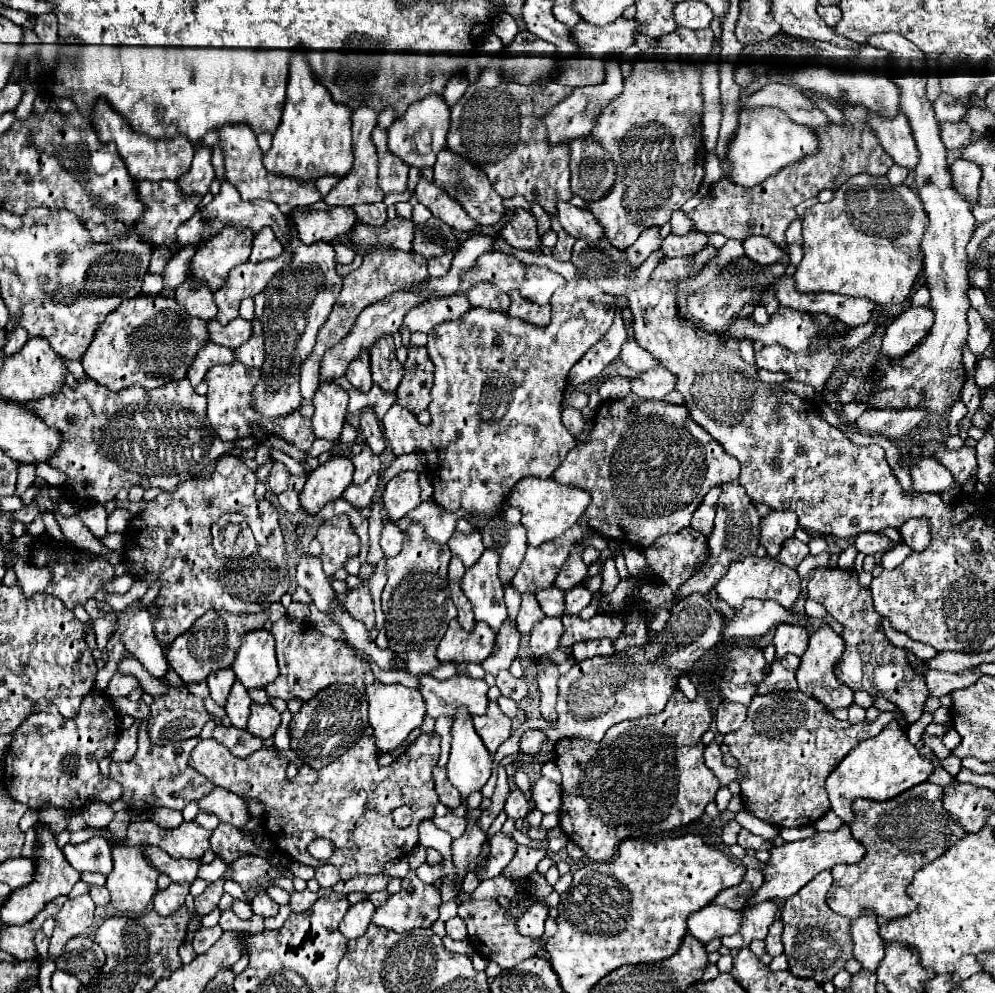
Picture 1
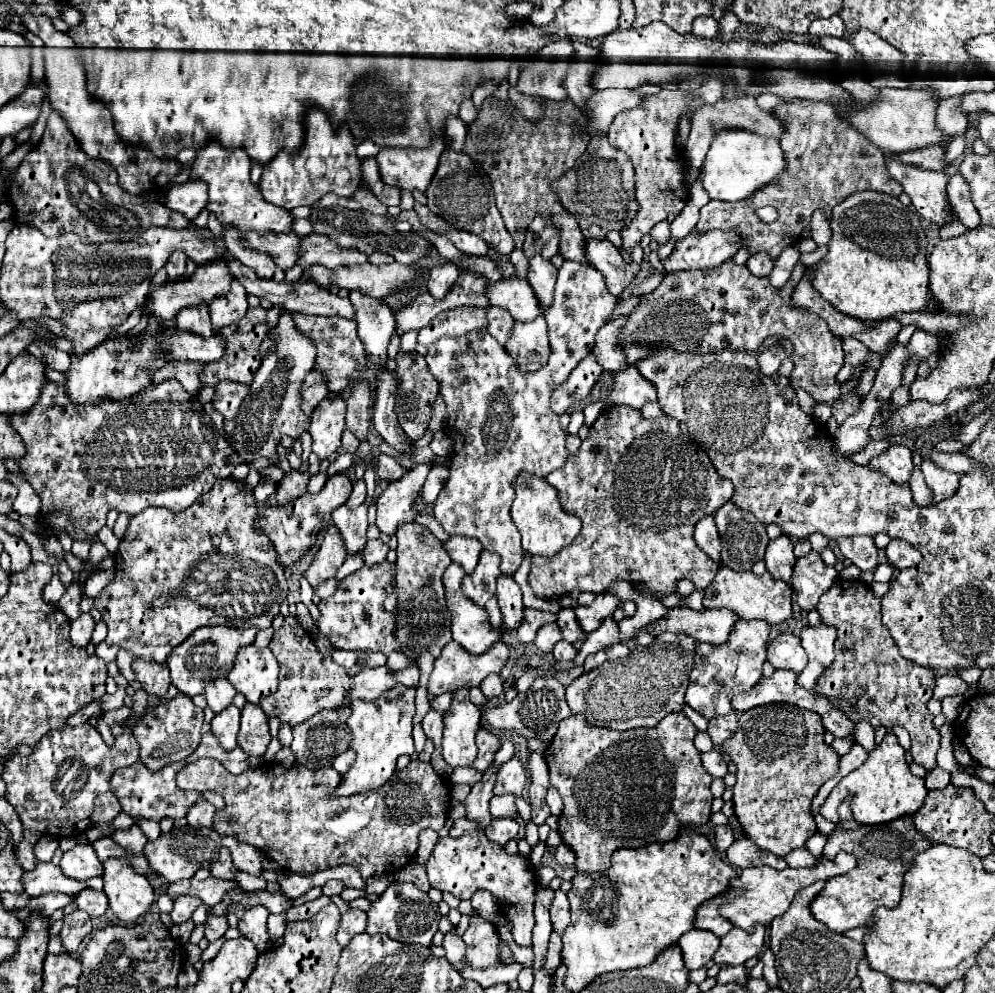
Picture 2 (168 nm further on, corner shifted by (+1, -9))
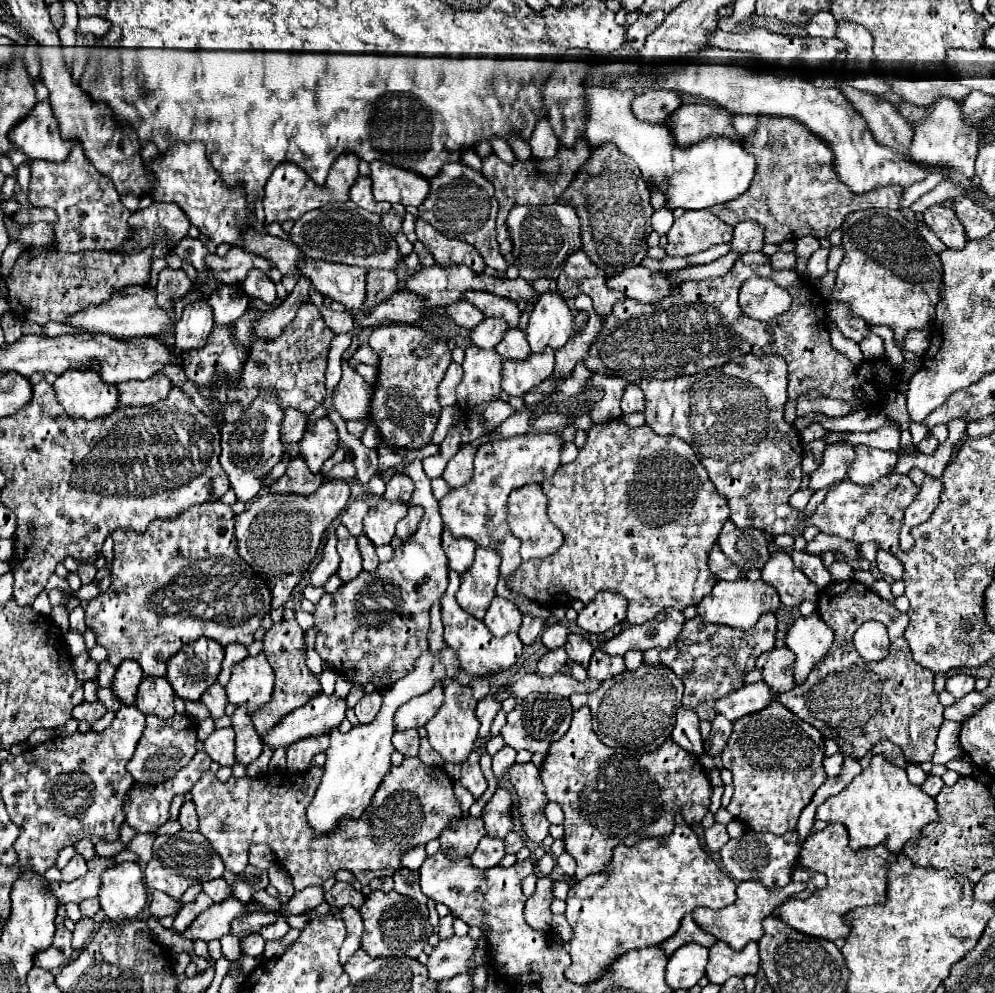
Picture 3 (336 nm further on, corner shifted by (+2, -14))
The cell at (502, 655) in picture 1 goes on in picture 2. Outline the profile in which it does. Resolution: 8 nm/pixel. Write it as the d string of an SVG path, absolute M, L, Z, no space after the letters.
M496 674L488 676L488 678L482 682L480 690L484 692L484 696L486 696L488 700L490 700L490 698L496 698L496 696L502 696L502 694L504 694L504 686L502 686L502 682L500 682L500 676L496 676Z

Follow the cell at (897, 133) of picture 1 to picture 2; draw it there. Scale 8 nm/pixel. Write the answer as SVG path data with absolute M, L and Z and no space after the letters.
M886 158L886 166L890 176L902 184L904 192L910 196L918 214L938 228L946 226L952 218L948 208L948 194L946 194L946 172L932 172L922 170L916 166L906 166L896 162L894 158Z

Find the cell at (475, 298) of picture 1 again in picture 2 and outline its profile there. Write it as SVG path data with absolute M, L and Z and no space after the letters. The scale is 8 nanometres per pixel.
M492 306L486 308L486 314L488 314L488 324L490 324L488 332L504 346L510 340L510 330L514 326L514 318L510 318L510 314L506 314L506 310L492 308Z

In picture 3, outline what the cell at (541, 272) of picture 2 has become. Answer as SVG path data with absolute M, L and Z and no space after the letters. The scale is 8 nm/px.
M557 291L541 293L525 329L531 351L539 353L545 349L545 345L561 349L573 333L571 319L573 313L565 297L561 297Z

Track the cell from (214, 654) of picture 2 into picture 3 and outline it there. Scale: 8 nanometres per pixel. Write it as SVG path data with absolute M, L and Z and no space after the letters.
M197 639L187 643L169 659L167 679L175 689L175 695L185 701L199 701L203 691L217 681L221 663L225 659L225 647L213 639Z

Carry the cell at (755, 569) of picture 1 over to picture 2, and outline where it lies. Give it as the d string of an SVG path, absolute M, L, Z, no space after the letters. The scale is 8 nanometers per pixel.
M722 566L714 582L704 592L704 608L726 608L734 610L742 620L766 620L768 624L780 624L792 616L792 590L786 582L774 580L768 572L756 576L752 572L734 572Z

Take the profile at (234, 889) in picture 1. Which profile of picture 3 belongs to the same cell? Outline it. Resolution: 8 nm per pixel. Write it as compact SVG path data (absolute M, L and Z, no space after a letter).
M232 934L224 935L220 939L222 954L229 960L235 961L239 957L240 941Z

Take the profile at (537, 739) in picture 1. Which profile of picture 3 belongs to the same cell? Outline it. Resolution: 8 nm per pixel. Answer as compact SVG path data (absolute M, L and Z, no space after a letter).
M499 787L483 809L483 821L485 821L487 835L505 837L513 829L511 805L513 805L511 791L505 787Z

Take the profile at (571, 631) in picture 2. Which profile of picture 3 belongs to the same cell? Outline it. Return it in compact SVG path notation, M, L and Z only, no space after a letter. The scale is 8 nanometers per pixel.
M569 633L567 643L565 643L565 651L567 651L571 661L577 661L577 663L581 663L585 667L587 667L591 655L593 655L591 643L583 635L579 635L579 633Z

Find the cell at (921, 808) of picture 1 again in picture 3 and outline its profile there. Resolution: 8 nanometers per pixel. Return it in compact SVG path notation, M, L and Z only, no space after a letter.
M831 823L823 831L811 835L799 855L799 863L813 871L823 871L827 875L827 887L815 891L811 897L797 901L787 899L783 905L773 909L789 927L803 931L813 937L823 937L835 941L837 937L847 937L851 927L845 921L847 913L865 905L883 905L887 901L887 873L897 861L897 853L891 853L885 843L875 847L863 847L853 851L849 847L847 829L843 823Z

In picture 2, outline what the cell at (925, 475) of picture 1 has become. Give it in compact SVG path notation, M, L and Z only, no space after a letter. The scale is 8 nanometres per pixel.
M890 444L886 452L872 458L868 466L880 474L886 474L892 482L904 484L910 480L912 472L912 452L902 444Z

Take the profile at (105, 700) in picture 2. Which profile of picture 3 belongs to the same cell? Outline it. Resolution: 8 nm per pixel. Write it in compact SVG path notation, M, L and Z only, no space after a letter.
M95 701L95 703L81 703L73 709L73 717L79 719L79 721L87 721L87 723L95 723L99 717L103 717L107 713L105 705L101 701Z

